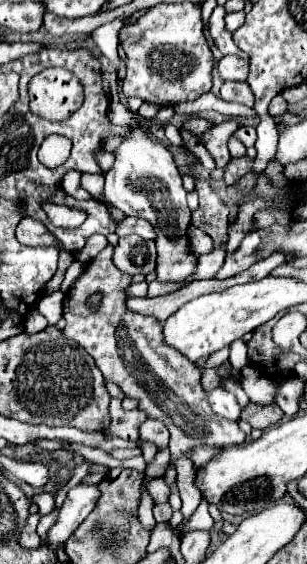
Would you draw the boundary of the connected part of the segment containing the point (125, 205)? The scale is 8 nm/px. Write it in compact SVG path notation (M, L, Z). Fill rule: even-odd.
M137 120L129 122L129 134L123 136L121 146L113 150L115 164L105 174L105 202L119 208L125 216L137 216L149 220L157 230L157 278L161 282L181 282L193 274L197 258L187 254L187 226L191 222L191 210L187 208L187 192L181 184L181 174L173 162L171 152L155 142Z

